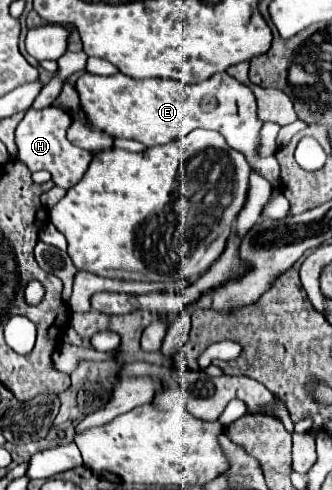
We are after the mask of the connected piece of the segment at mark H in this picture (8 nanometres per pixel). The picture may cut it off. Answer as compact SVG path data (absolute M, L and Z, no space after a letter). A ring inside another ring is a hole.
M48 106L42 110L34 110L30 108L24 118L20 120L18 128L16 128L16 146L18 146L18 160L24 160L24 164L36 172L36 170L48 170L52 174L52 180L56 186L60 188L72 188L88 170L90 162L92 162L92 154L76 148L74 144L68 142L66 132L72 124L72 118L68 112L56 108L56 106Z

